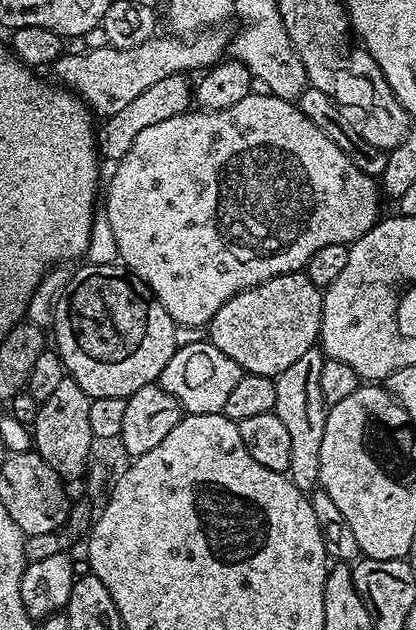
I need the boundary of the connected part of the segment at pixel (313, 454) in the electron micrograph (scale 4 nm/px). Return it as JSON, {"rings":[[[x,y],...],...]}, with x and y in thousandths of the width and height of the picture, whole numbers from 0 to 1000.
{"rings":[[[755,551],[724,563],[714,573],[697,576],[688,589],[663,600],[663,646],[668,665],[688,676],[697,689],[697,741],[690,756],[714,773],[733,779],[762,775],[769,760],[769,724],[774,722],[774,684],[784,684],[784,665],[791,644],[774,633],[774,583],[781,565],[767,552]]]}

